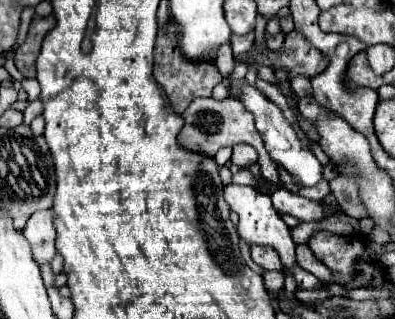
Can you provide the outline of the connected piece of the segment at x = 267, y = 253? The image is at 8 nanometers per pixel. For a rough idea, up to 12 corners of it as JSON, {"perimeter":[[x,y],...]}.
{"perimeter":[[251,244],[251,258],[263,270],[281,272],[281,260],[273,248]]}

